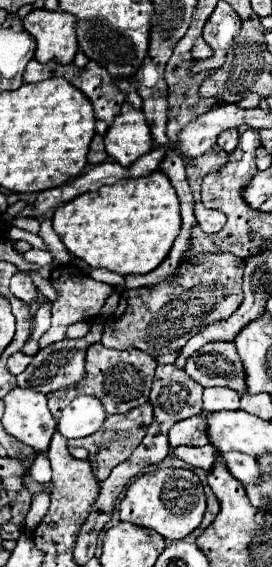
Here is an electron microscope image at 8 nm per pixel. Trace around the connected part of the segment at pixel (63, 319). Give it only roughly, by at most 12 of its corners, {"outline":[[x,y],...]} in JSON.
{"outline":[[73,264],[51,274],[59,292],[41,348],[63,340],[67,326],[91,322],[113,290]]}

